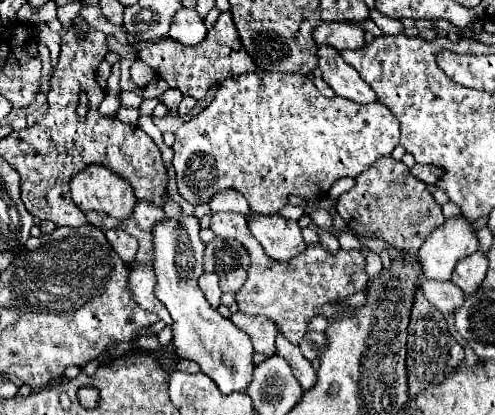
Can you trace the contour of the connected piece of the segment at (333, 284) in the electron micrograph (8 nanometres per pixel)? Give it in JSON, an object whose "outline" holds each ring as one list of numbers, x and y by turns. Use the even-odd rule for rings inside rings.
{"outline":[[215,212,211,216,211,228,221,238,239,240,251,258,247,280,243,288,237,292,239,310,247,316,267,316,293,344,297,344,303,338,307,330,307,320,313,318,319,306,367,288,369,278,365,274,365,258,359,250,339,250,337,254,331,254,321,244,309,244,299,256,279,262,271,260,263,252,261,244,251,236,243,214]]}

